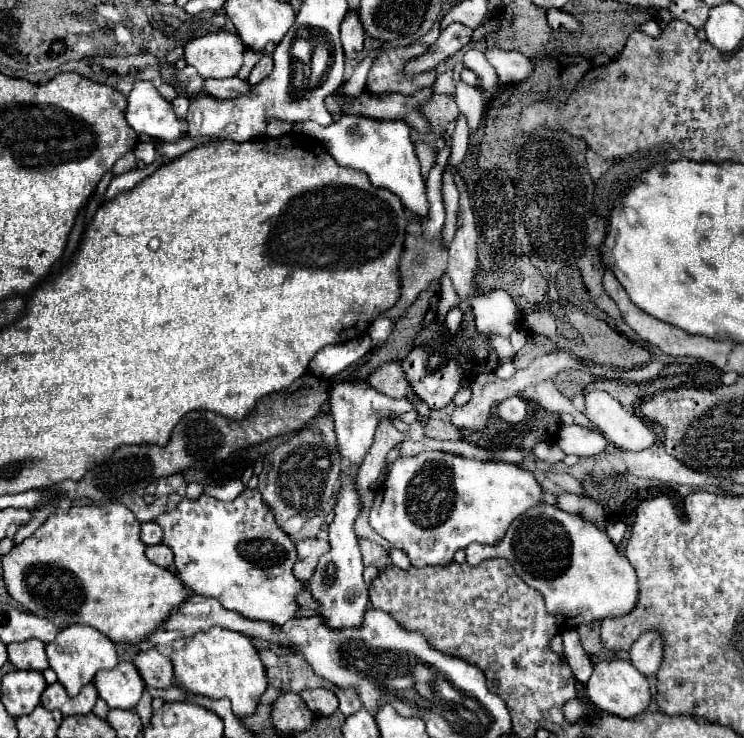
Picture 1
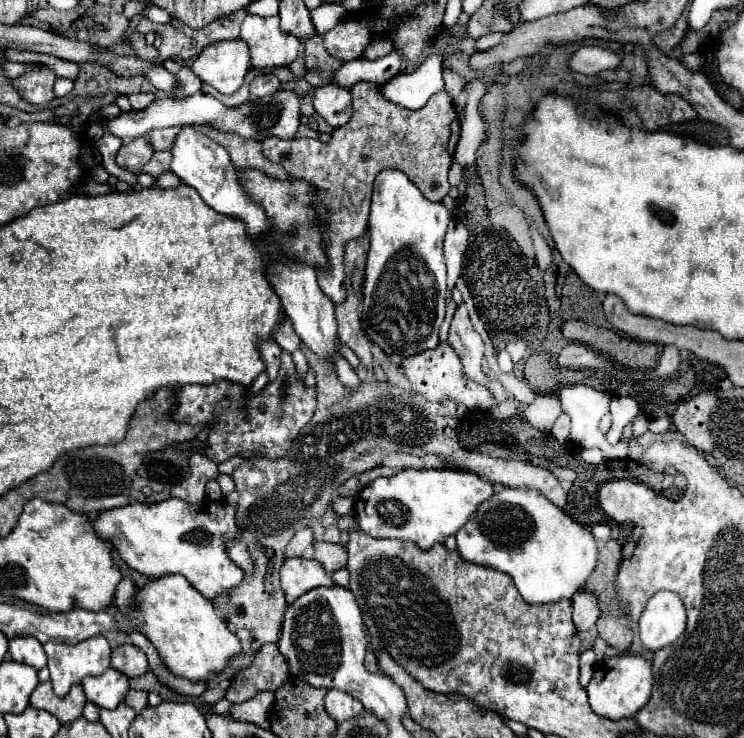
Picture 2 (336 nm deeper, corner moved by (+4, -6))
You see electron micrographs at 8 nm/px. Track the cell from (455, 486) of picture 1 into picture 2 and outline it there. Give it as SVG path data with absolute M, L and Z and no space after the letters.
M404 469L392 477L378 477L356 497L356 521L364 533L378 539L402 539L414 541L422 549L430 549L434 543L444 543L448 535L454 535L462 523L476 511L478 503L488 499L494 487L470 471L460 469Z

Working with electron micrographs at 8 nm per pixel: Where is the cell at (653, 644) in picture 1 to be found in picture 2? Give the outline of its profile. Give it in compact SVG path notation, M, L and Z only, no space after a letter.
M658 591L640 617L640 639L650 651L672 645L686 627L686 609L674 591Z

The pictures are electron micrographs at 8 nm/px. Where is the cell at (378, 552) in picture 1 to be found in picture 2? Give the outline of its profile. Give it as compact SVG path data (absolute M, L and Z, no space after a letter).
M320 541L320 543L314 543L314 555L312 555L314 561L318 561L326 573L332 573L332 571L338 571L346 565L346 549L344 545L334 545L334 543L326 543L326 541Z

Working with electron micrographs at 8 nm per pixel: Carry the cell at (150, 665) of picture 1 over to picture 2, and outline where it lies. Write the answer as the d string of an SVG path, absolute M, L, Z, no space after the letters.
M124 643L112 651L112 667L128 677L140 677L148 671L148 661L138 647Z

